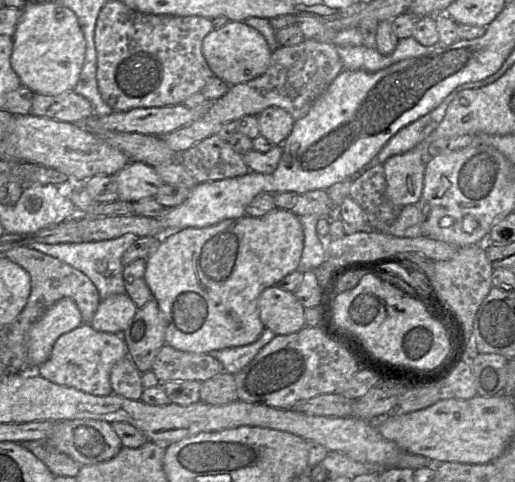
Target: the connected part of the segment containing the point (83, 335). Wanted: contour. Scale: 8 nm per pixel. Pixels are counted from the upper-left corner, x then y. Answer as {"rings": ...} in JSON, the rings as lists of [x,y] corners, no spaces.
{"rings":[[[83,323],[62,334],[54,343],[49,359],[32,371],[55,384],[92,395],[106,396],[113,393],[110,383],[113,366],[128,354],[128,346],[121,334],[96,331],[89,323]]]}

